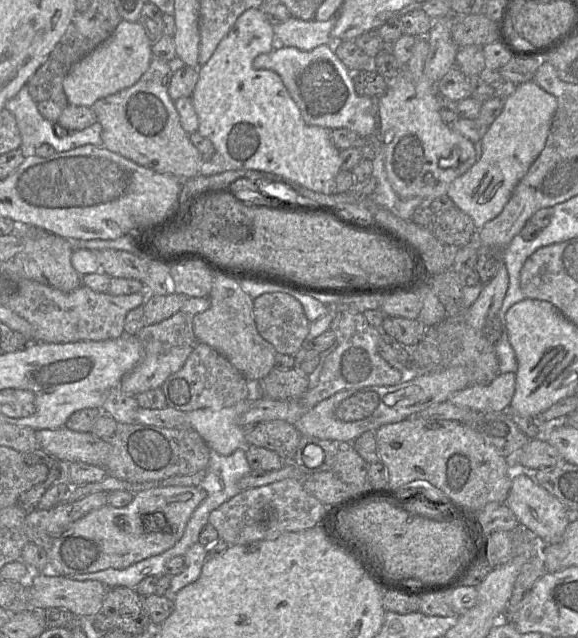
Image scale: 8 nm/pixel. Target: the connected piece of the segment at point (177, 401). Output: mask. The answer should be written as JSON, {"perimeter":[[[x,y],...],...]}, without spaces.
{"perimeter":[[[199,342],[183,367],[171,374],[161,386],[168,407],[183,412],[198,409],[221,410],[250,395],[250,382],[218,351]]]}

